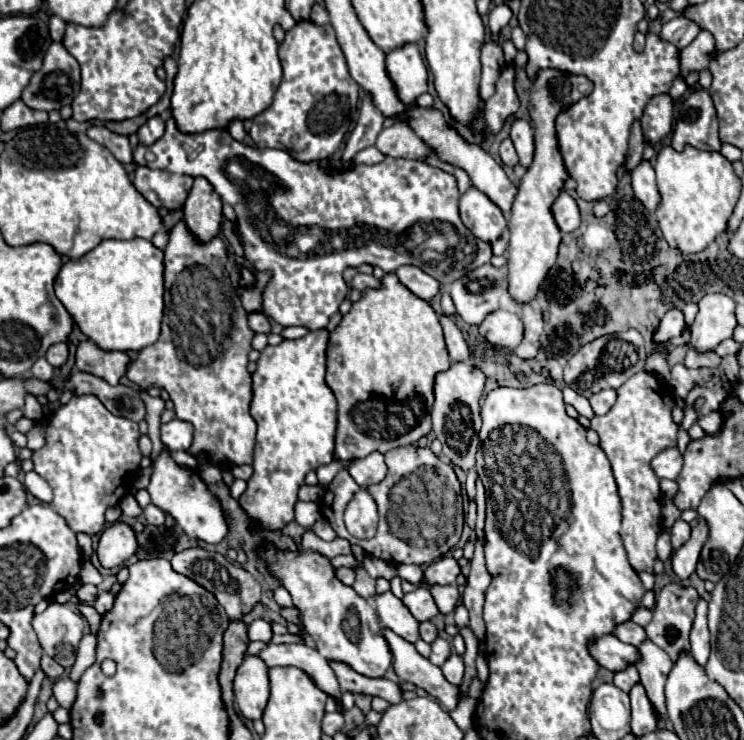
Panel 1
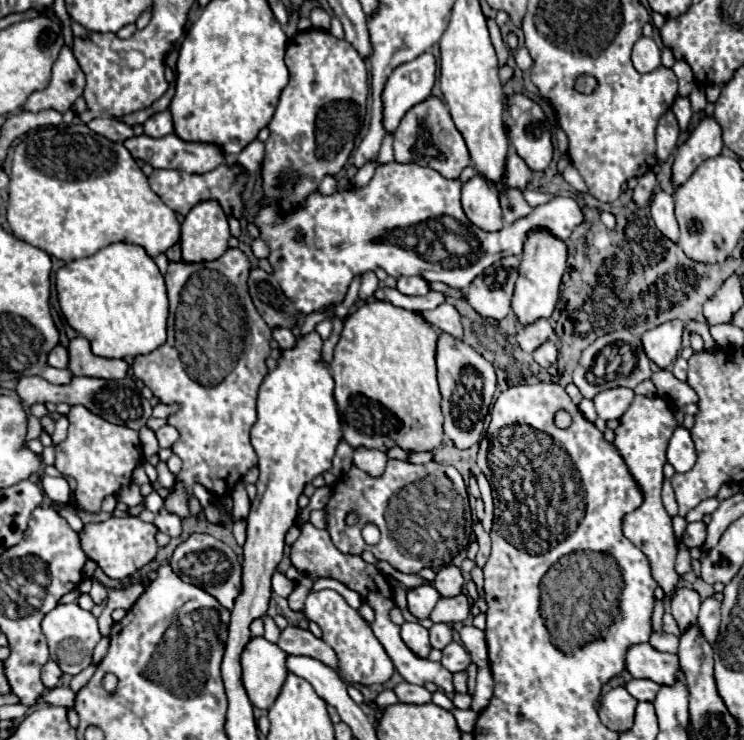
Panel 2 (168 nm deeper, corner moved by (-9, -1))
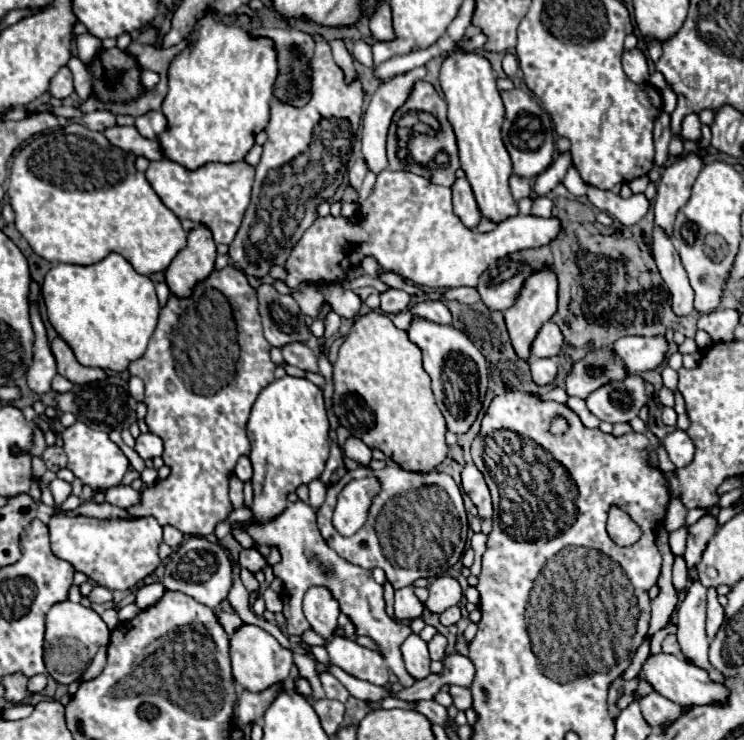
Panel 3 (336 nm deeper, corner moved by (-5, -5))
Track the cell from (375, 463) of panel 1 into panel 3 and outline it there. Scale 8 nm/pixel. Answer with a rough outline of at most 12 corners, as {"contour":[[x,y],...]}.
{"contour":[[348,437],[342,451],[348,459],[368,465],[370,447],[358,437]]}

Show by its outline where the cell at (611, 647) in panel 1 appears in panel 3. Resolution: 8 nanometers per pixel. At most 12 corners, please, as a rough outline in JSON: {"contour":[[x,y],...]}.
{"contour":[[666,653],[640,679],[682,707],[726,705],[728,689]]}

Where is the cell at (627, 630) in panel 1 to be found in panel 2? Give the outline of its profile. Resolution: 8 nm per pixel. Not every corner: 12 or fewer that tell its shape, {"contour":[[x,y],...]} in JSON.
{"contour":[[652,631],[648,643],[658,651],[676,653],[678,637]]}

